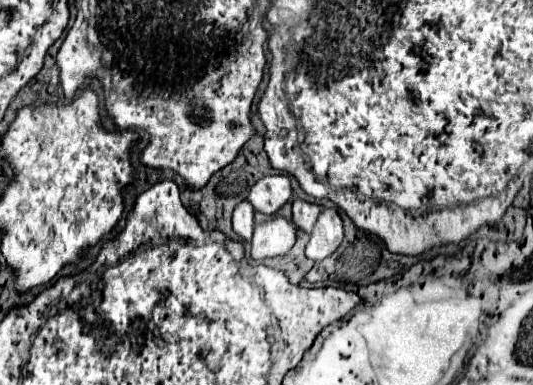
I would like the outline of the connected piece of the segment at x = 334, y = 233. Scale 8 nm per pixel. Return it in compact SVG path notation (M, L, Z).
M325 209L311 233L311 241L307 245L305 255L313 261L321 261L337 251L343 241L343 219L337 209Z

